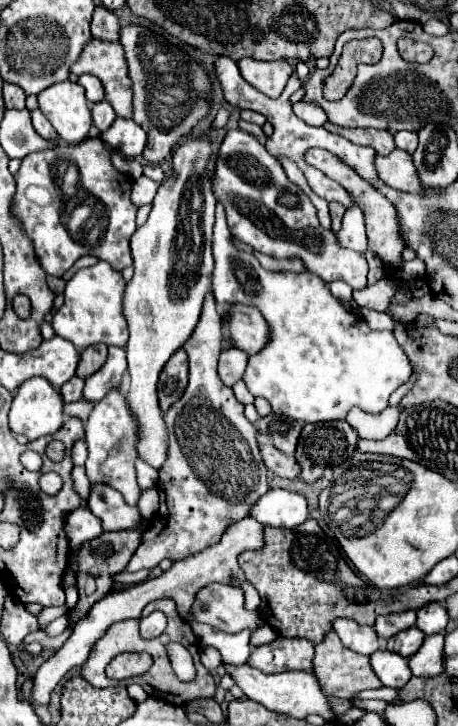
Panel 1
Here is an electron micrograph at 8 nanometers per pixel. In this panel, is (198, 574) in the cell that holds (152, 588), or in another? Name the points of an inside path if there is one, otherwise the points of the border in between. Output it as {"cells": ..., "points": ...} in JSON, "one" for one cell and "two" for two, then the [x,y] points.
{"cells":"one","points":[[175,579]]}

